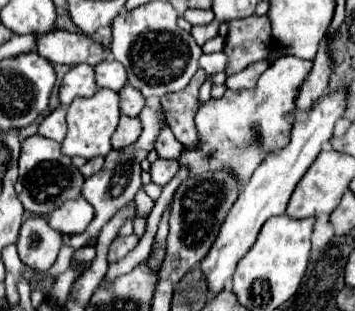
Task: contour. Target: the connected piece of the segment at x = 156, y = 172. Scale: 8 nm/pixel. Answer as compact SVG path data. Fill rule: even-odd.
M156 159L152 165L150 165L150 175L152 175L152 181L158 183L158 185L166 185L176 173L178 173L178 161L176 159Z

